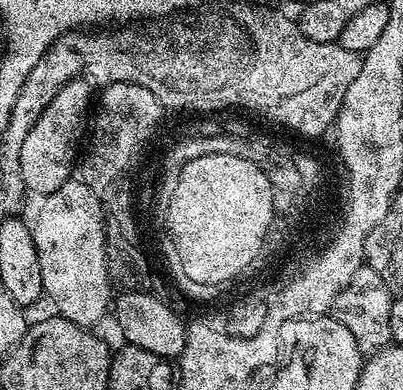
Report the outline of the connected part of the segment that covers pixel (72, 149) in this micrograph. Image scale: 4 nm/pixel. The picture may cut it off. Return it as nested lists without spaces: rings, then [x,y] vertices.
[[[74,78],[64,84],[51,98],[51,102],[37,116],[31,130],[23,138],[23,146],[19,150],[19,170],[23,174],[23,182],[30,193],[38,192],[38,197],[50,196],[55,190],[70,179],[75,168],[75,157],[79,152],[79,141],[91,112],[90,85],[84,79]]]

